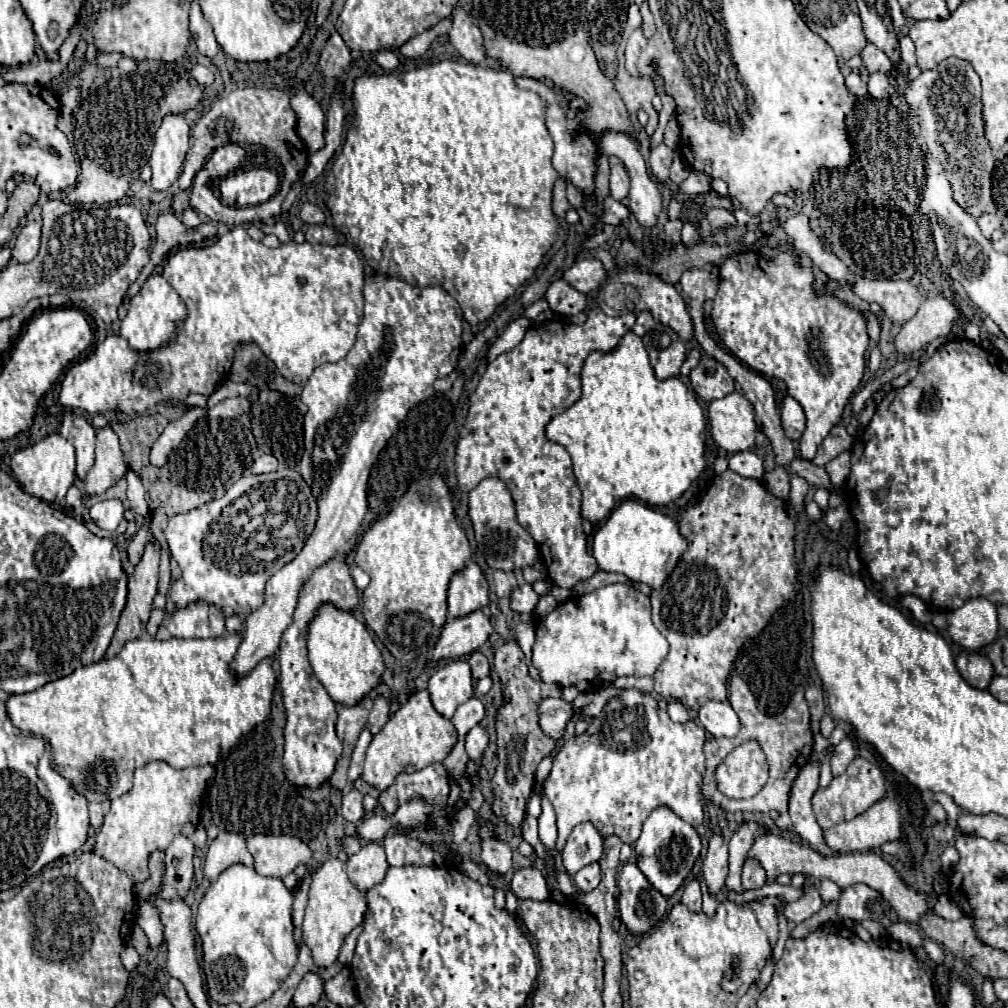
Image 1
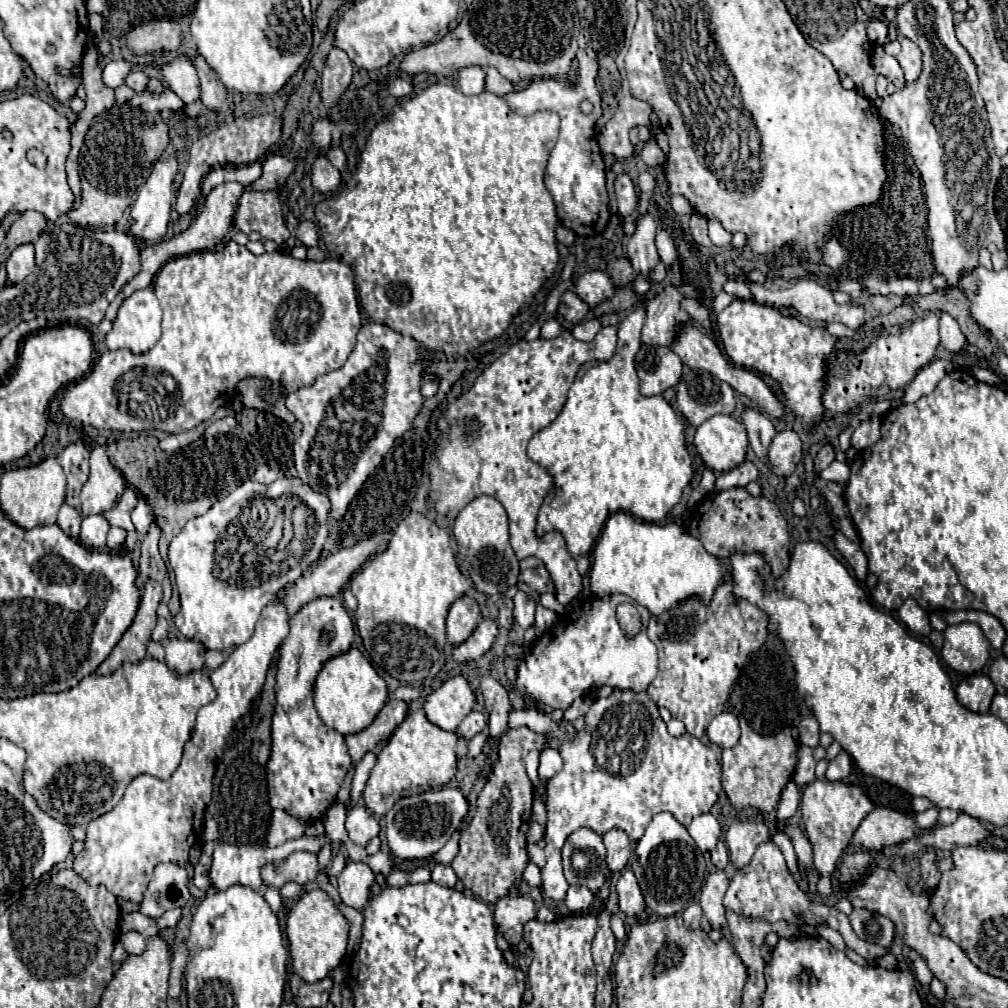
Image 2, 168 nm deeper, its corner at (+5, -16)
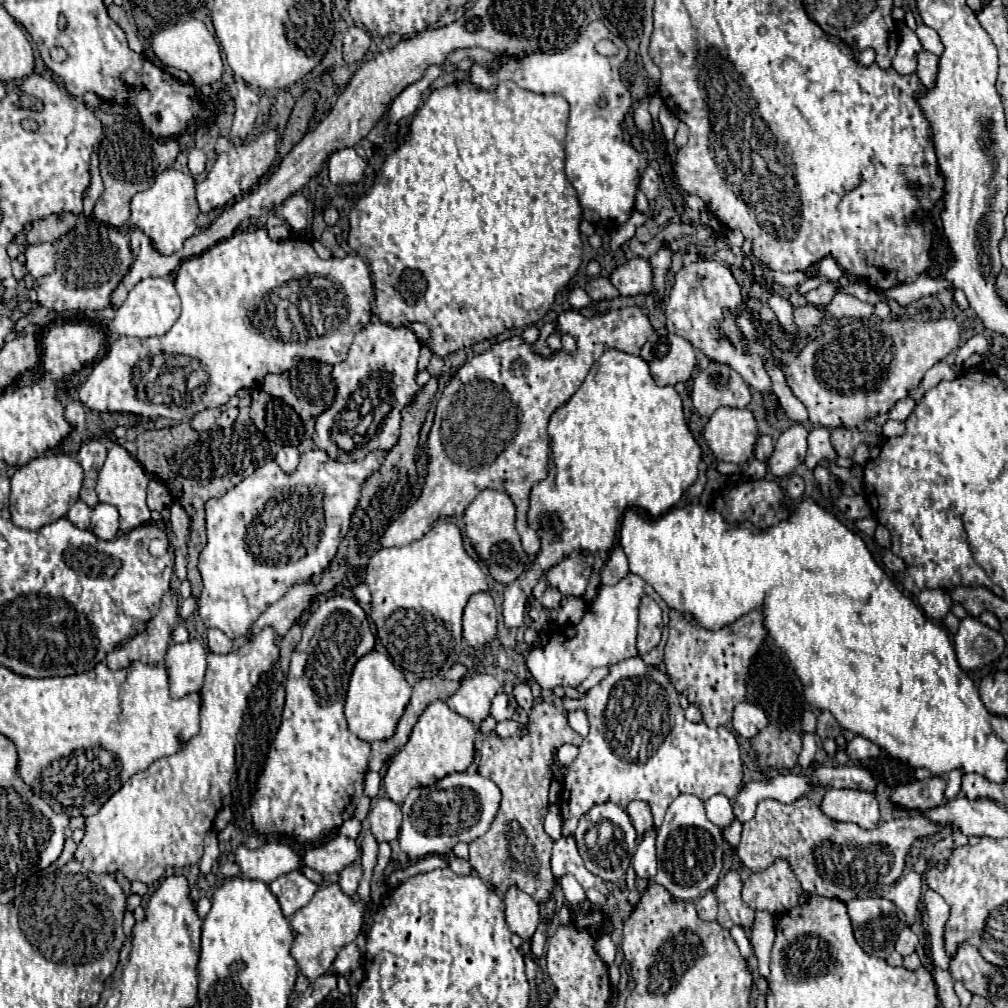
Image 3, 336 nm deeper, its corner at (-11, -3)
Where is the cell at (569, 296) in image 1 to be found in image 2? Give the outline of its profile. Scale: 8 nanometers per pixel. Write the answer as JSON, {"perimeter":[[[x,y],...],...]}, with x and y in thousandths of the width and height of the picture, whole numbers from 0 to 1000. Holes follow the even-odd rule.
{"perimeter":[[[560,290],[558,292],[558,298],[556,298],[556,304],[554,304],[554,312],[562,317],[562,319],[567,319],[567,321],[573,321],[579,317],[579,313],[585,310],[585,304],[575,298],[575,294],[571,294],[571,290]]]}

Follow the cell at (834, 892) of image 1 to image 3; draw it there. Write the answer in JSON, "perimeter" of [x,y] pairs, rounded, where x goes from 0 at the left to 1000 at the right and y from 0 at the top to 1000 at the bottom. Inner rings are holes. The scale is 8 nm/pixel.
{"perimeter":[[[821,783],[813,803],[825,814],[849,816],[855,822],[867,822],[873,813],[869,789],[855,783]]]}

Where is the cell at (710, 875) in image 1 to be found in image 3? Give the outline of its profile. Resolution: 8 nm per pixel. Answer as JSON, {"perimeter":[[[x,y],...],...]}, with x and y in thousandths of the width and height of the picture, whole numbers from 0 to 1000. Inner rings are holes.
{"perimeter":[[[724,862],[708,880],[708,886],[714,896],[712,916],[718,922],[724,922],[726,918],[744,922],[748,916],[750,906],[746,902],[738,900],[738,896],[734,892],[734,882],[736,882],[736,870],[734,870],[732,862]]]}

